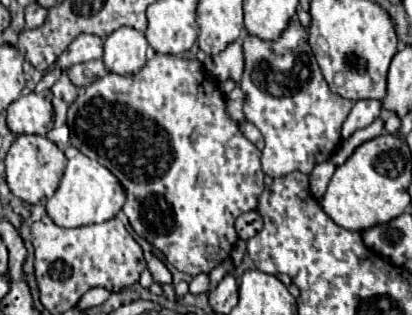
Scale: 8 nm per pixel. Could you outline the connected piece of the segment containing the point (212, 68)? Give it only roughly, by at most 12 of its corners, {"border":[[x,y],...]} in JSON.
{"border":[[232,42],[222,54],[208,56],[204,70],[218,80],[240,84],[244,50]]}

